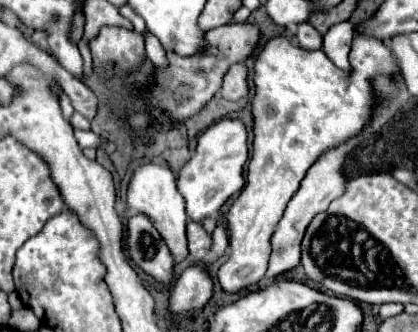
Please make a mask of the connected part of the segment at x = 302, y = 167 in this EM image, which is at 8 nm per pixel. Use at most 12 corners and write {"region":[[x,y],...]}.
{"region":[[354,35],[342,73],[286,37],[256,53],[252,159],[220,287],[268,267],[310,165],[358,135],[390,49]]}

